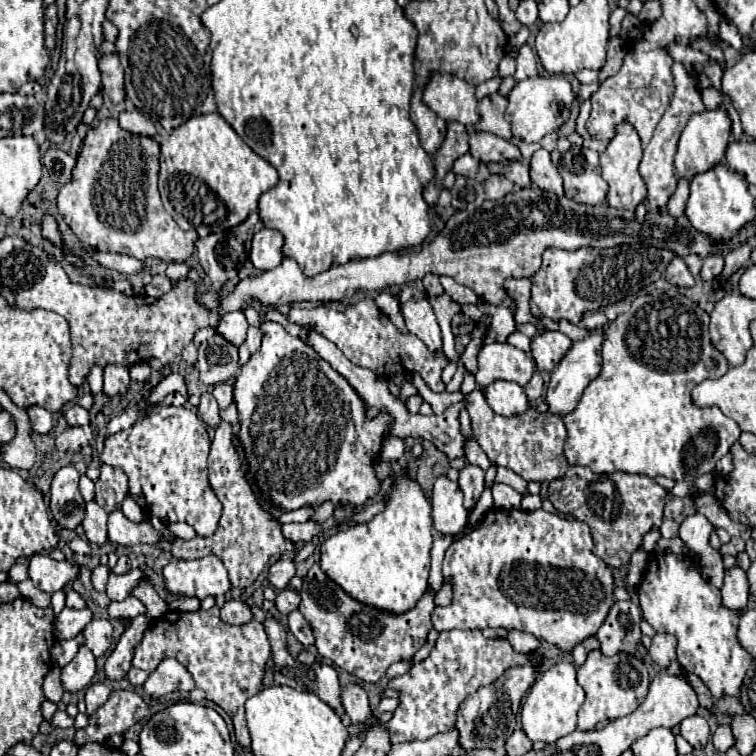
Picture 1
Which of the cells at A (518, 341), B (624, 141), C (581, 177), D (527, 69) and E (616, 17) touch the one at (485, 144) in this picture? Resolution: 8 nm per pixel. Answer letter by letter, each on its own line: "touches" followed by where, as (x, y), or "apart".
A: apart
B: apart
C: apart
D: apart
E: apart

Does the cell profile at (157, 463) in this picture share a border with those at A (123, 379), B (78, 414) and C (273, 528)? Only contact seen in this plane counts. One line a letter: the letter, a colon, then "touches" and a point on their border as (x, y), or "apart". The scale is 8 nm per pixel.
A: apart
B: apart
C: touches (214, 493)

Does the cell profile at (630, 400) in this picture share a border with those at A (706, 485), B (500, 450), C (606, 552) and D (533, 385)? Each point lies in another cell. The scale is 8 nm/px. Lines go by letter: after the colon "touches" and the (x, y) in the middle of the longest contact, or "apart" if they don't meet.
A: touches (702, 474)
B: touches (563, 442)
C: touches (612, 472)
D: apart

